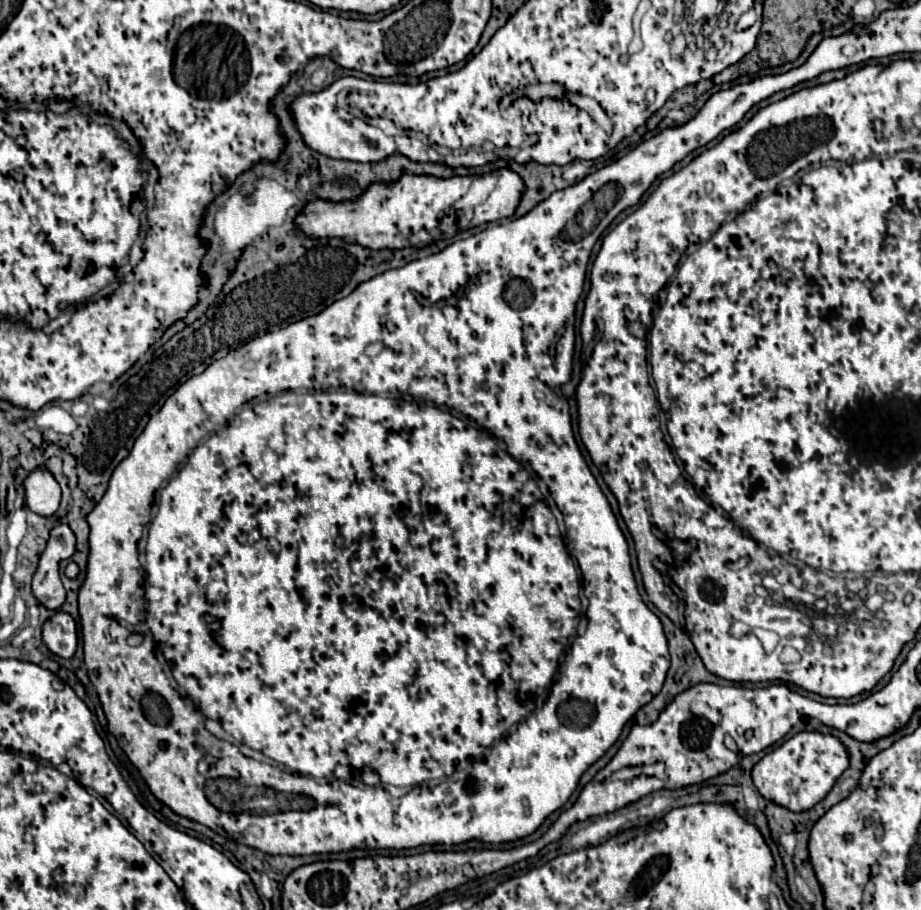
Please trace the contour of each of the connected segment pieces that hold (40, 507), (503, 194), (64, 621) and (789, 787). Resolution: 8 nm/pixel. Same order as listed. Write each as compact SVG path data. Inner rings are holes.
M32 471L24 481L26 487L26 507L42 517L50 517L60 507L60 487L50 473Z
M508 169L498 171L498 181L494 191L488 195L488 199L482 205L474 209L474 217L470 225L474 227L474 225L482 225L482 223L490 223L514 215L522 191L524 191L524 183L516 173Z
M56 613L44 623L42 639L46 647L56 653L58 657L72 657L78 647L76 635L76 621L70 613Z
M802 731L772 753L764 755L752 769L752 781L766 799L790 811L806 811L828 795L848 765L850 753L846 753L846 745L842 745L838 737L818 731Z

